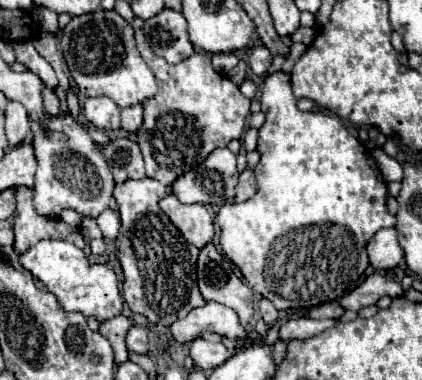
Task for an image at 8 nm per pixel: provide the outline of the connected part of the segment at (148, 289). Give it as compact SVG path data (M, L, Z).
M153 178L125 180L125 184L115 186L113 196L119 204L119 214L121 214L121 236L117 240L117 258L125 272L123 298L135 314L143 314L153 324L171 326L177 318L183 318L191 308L205 304L205 300L197 288L197 270L195 270L199 248L195 248L193 244L187 244L185 238L181 236L181 232L161 212L157 202L167 196L167 188L163 184L157 184L157 180L153 180Z

